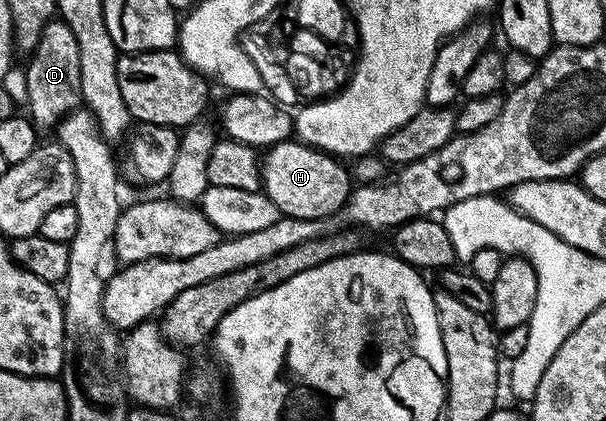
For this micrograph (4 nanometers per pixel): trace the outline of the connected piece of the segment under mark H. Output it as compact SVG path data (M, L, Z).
M292 138L283 140L282 143L274 145L263 153L262 191L270 198L270 202L274 202L274 206L278 206L281 216L303 220L324 220L332 216L348 201L348 196L354 187L354 180L349 169L347 167L344 169L340 164L343 163L337 157L322 152L310 144L297 142Z

